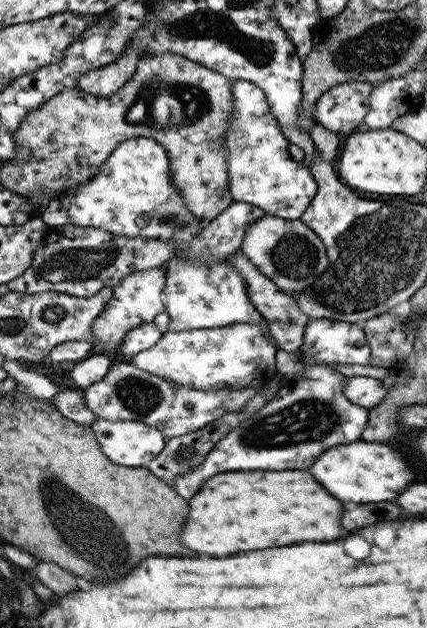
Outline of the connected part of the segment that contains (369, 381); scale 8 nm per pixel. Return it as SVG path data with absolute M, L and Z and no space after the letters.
M350 372L347 374L344 394L349 401L370 410L382 403L388 391L381 380L369 376L361 377Z

